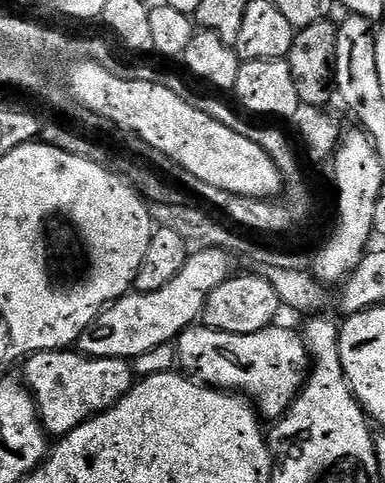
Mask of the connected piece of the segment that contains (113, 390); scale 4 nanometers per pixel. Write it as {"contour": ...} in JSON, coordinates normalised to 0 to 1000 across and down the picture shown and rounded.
{"contour":[[[140,723],[70,739],[55,781],[91,826],[114,890],[151,909],[247,857],[270,855],[335,812],[345,783],[330,756],[338,754],[314,739],[218,739],[203,727]]]}

